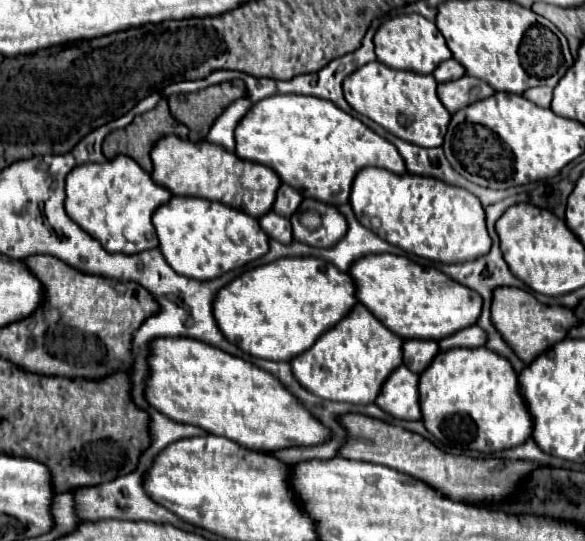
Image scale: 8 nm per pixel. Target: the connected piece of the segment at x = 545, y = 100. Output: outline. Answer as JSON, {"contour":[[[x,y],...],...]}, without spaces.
{"contour":[[[532,87],[532,89],[524,91],[524,97],[530,99],[532,103],[536,103],[538,107],[550,107],[552,89],[550,87]]]}

